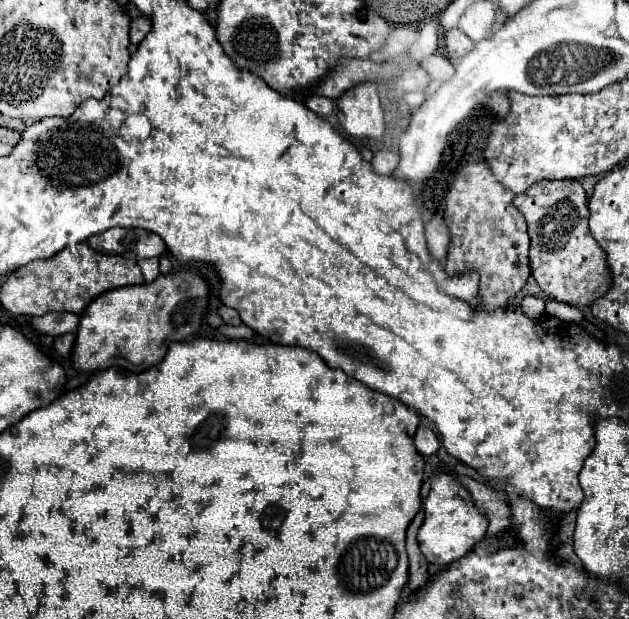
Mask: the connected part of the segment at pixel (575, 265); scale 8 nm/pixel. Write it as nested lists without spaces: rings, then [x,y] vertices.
[[[571,179],[571,181],[539,181],[525,193],[515,195],[513,205],[523,213],[525,221],[527,221],[527,233],[531,239],[531,247],[529,247],[531,275],[535,277],[537,285],[547,295],[551,295],[553,299],[559,299],[563,303],[589,307],[589,303],[603,297],[603,293],[607,293],[611,289],[613,283],[611,283],[611,271],[607,265],[607,255],[597,245],[597,241],[593,241],[593,237],[589,233],[587,195],[579,181],[575,181],[575,179]]]

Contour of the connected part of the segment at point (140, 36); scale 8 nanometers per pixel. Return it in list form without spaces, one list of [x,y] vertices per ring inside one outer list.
[[[141,15],[141,17],[133,19],[133,21],[131,21],[131,33],[129,33],[129,35],[131,35],[131,43],[139,45],[149,31],[151,31],[151,19],[149,19],[149,17]]]

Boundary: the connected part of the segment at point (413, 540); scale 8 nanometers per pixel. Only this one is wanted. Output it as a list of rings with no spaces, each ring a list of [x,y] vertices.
[[[423,511],[413,519],[413,523],[407,529],[407,553],[409,553],[409,589],[411,593],[425,587],[425,583],[431,579],[429,563],[423,557],[423,553],[417,547],[417,529],[423,523]]]

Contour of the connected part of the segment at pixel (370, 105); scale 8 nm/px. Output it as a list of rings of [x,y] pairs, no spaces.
[[[365,81],[337,99],[337,119],[351,137],[381,139],[385,131],[377,83]]]

